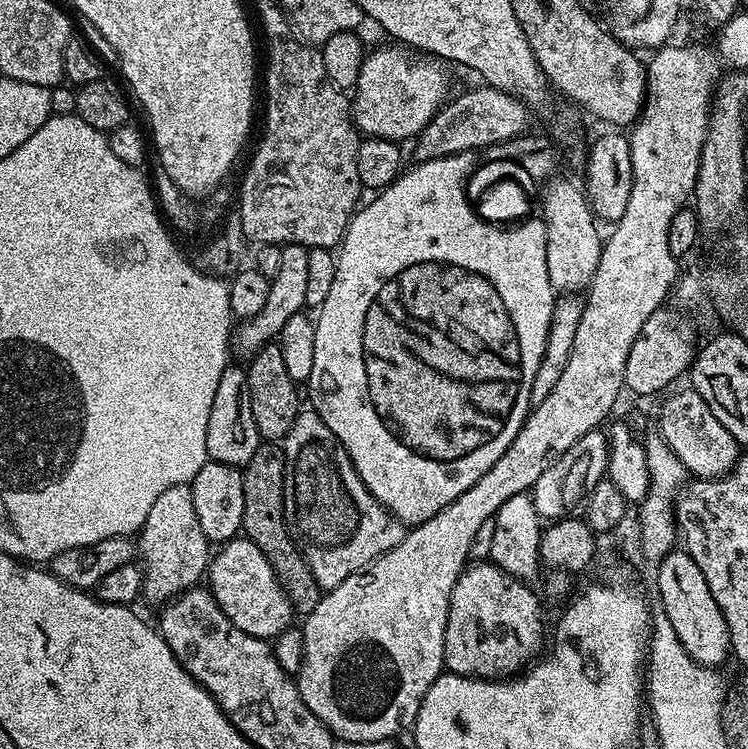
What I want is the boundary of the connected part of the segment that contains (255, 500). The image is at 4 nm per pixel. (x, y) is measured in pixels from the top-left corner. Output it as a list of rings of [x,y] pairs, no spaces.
[[[262,442],[258,450],[254,450],[254,458],[243,465],[244,481],[242,482],[242,529],[243,535],[266,554],[274,574],[279,578],[284,592],[292,604],[292,611],[296,614],[307,614],[318,606],[322,589],[310,574],[310,566],[302,558],[300,549],[290,538],[288,527],[284,521],[284,450],[279,443]]]

